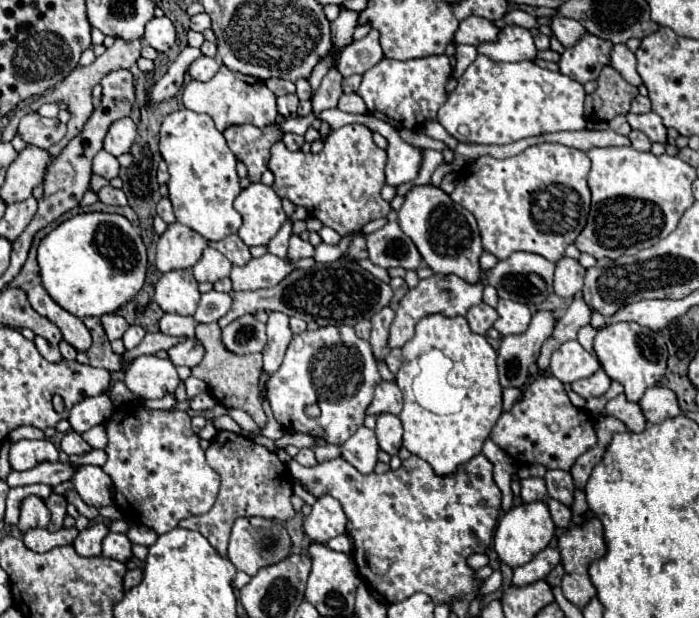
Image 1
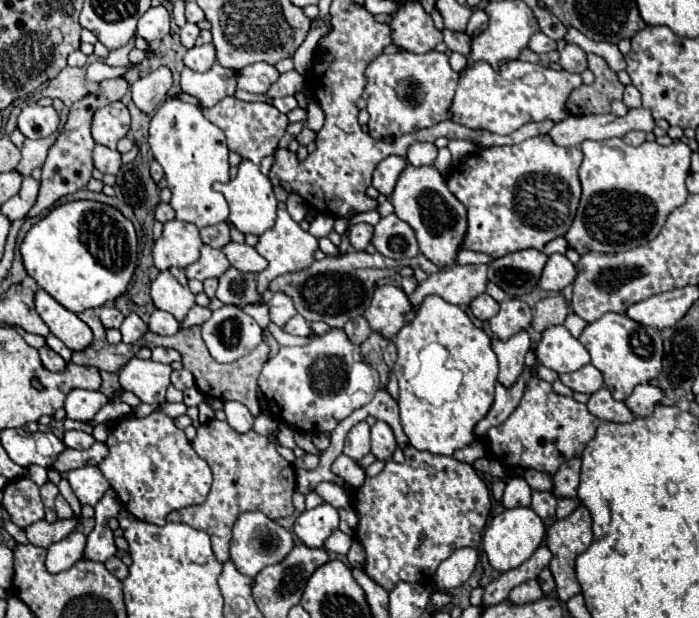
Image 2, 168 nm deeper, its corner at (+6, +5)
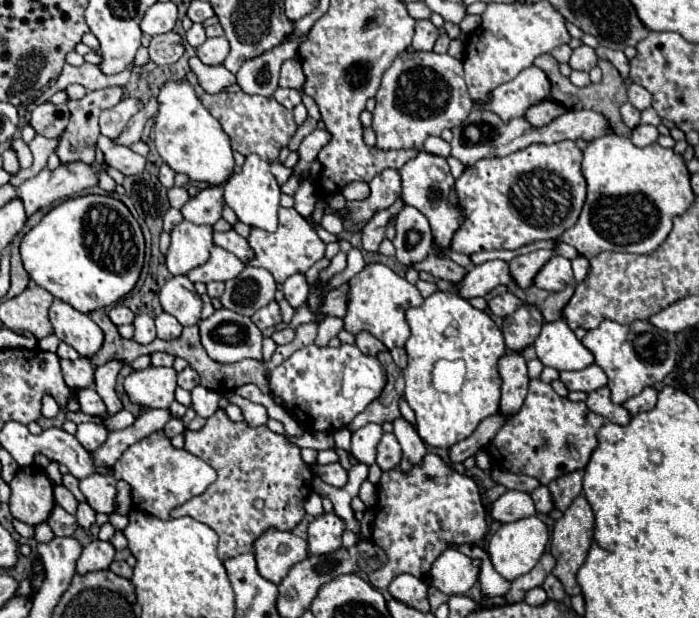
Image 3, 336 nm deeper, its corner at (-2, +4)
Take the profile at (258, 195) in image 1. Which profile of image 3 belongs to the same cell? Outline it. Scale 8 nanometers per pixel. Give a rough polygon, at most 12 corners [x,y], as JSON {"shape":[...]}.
{"shape":[[257,154],[225,184],[251,228],[277,230],[279,184]]}

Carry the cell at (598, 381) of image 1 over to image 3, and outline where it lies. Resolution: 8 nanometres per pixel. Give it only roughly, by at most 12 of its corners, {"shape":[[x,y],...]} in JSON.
{"shape":[[597,364],[577,372],[561,372],[569,390],[587,394],[607,386]]}

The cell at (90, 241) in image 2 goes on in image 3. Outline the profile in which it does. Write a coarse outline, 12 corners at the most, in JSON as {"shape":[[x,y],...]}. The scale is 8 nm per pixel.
{"shape":[[113,196],[69,198],[21,242],[79,312],[125,298],[145,240]]}

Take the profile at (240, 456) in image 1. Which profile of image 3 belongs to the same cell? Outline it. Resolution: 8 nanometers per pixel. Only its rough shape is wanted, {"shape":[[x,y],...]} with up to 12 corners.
{"shape":[[219,408],[185,448],[217,470],[171,512],[221,560],[305,516],[313,472],[267,426]]}

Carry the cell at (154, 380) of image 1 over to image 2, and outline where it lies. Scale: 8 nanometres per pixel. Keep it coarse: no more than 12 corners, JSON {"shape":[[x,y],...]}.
{"shape":[[133,357],[119,373],[141,403],[163,403],[171,367]]}

